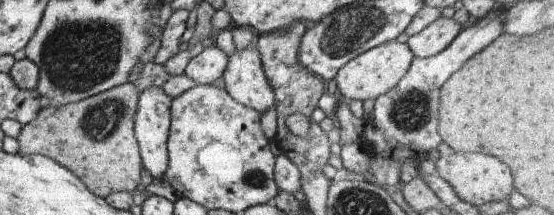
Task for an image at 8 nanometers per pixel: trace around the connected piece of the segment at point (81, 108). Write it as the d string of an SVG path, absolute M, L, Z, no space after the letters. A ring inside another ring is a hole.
M127 82L76 103L60 107L49 104L42 108L31 122L22 125L17 138L20 146L18 152L21 155L51 157L76 174L93 194L101 198L105 199L111 193L121 191L133 193L138 188L142 188L141 172L144 167L139 143L136 141L134 133L134 120L140 93L140 88L135 83Z

